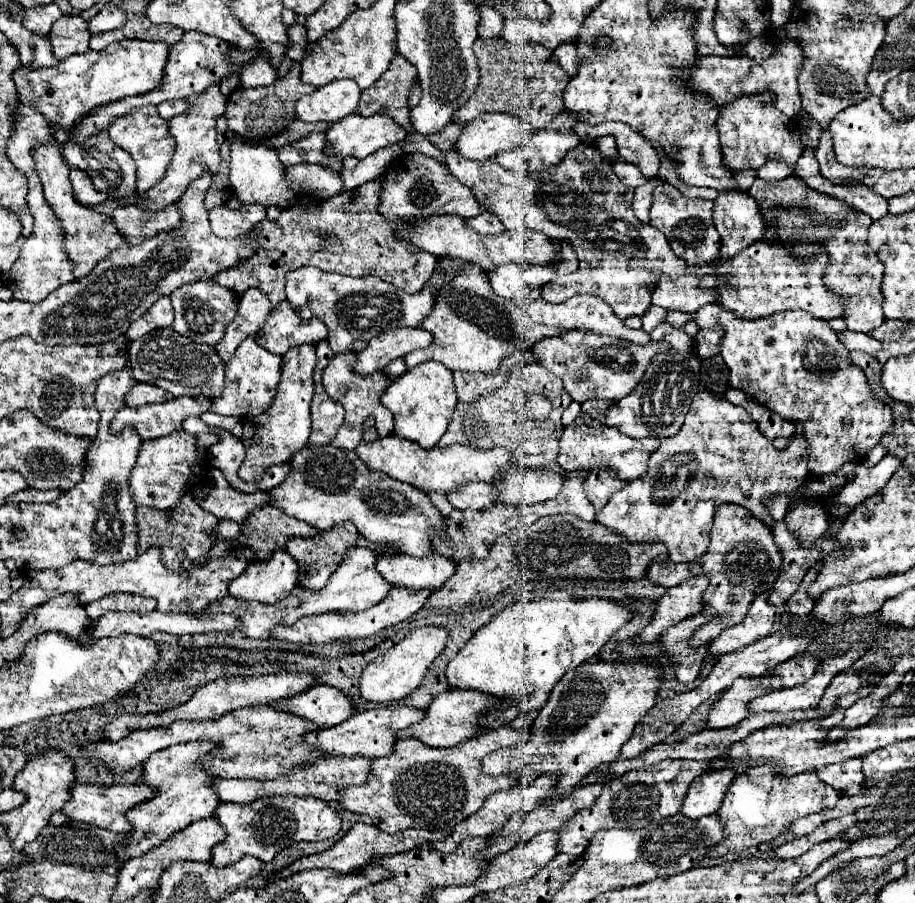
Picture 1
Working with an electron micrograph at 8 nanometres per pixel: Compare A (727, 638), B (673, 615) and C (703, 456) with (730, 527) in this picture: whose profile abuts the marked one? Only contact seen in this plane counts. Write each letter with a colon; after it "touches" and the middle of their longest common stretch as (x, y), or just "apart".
A: touches (743, 618)
B: touches (693, 576)
C: touches (709, 535)

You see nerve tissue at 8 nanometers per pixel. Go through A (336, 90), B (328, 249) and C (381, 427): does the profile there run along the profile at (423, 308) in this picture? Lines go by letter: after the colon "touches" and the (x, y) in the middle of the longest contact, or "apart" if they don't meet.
A: apart
B: touches (359, 276)
C: touches (343, 352)

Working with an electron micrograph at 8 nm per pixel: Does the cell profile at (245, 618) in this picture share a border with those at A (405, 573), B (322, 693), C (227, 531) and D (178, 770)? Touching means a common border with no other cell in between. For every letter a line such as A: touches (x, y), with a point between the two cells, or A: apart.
A: touches (378, 573)
B: apart
C: apart
D: apart

